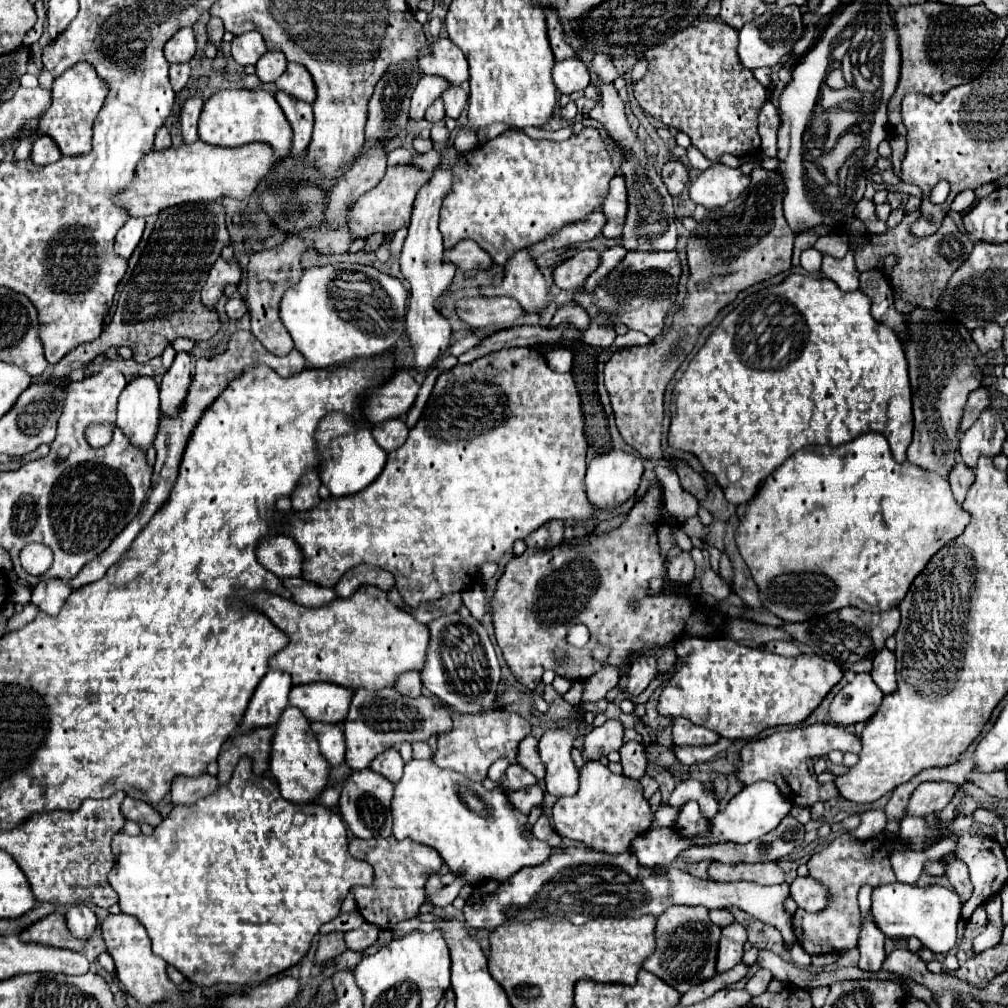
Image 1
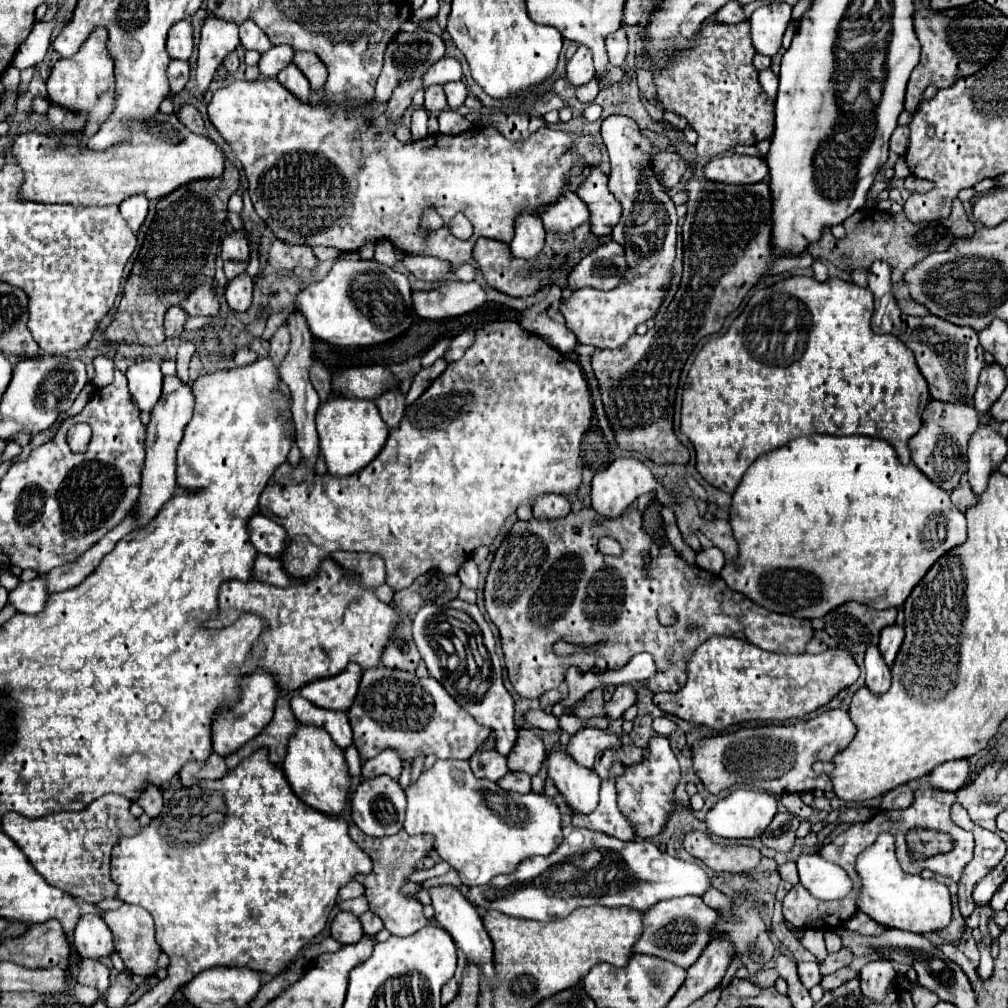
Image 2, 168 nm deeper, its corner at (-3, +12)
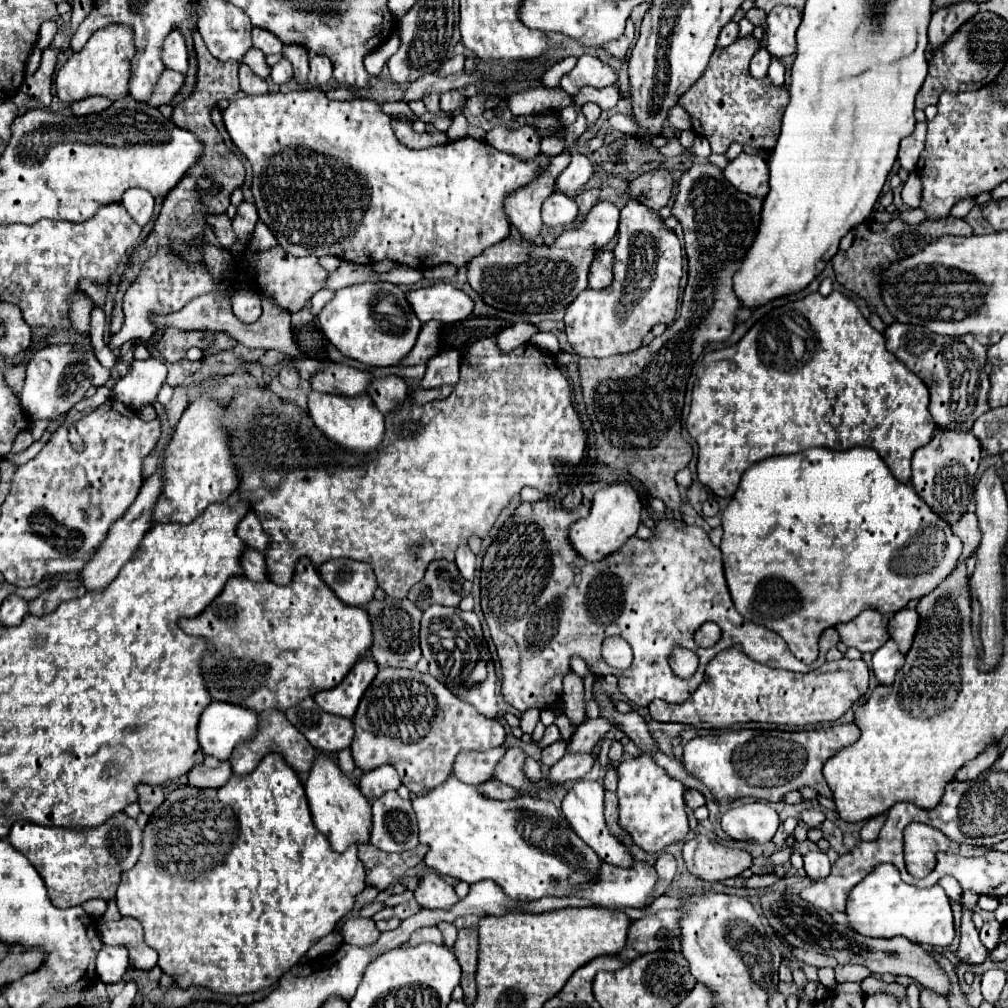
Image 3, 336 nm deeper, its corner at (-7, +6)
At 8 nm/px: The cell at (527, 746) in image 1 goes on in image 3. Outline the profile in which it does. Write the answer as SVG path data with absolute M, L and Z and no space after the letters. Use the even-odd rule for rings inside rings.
M508 749L506 757L502 757L502 761L498 763L498 769L494 771L494 779L502 781L504 785L510 785L514 789L522 789L522 787L530 787L532 783L524 777L522 773L522 765L524 765L524 751L522 749Z

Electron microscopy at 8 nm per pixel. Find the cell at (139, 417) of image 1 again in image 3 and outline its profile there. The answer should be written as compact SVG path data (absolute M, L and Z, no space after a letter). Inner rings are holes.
M154 357L146 361L132 361L128 373L112 389L112 397L138 409L146 403L152 403L166 381L166 365Z

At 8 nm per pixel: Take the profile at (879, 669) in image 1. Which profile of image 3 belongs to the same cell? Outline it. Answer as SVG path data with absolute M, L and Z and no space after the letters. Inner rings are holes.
M908 607L894 613L890 619L890 625L888 625L888 633L898 643L902 653L908 653L916 629L918 629L918 611L908 609Z

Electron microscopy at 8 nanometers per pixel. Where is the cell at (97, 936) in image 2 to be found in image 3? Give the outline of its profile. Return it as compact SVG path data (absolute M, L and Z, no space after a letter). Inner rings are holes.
M104 945L102 951L98 953L96 971L98 971L100 981L106 983L106 985L120 983L122 975L126 973L128 967L130 967L130 963L128 963L128 949Z

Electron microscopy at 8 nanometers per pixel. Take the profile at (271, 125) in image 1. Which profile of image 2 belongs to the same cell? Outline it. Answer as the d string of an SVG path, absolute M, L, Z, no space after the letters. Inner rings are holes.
M258 79L258 81L234 81L226 87L220 87L218 91L214 91L212 95L212 101L208 103L208 117L212 121L212 125L218 129L218 133L224 137L224 141L230 145L230 149L234 151L234 155L241 162L244 173L246 173L246 179L248 179L248 191L250 191L250 199L254 203L254 209L256 213L266 221L266 225L274 231L274 235L286 243L292 243L292 245L308 245L308 247L314 247L314 245L326 245L326 247L336 247L340 251L356 251L358 247L362 247L364 241L374 241L374 239L392 239L396 243L398 249L402 249L404 253L420 253L424 251L426 255L434 255L434 257L440 257L440 259L446 259L450 261L454 267L470 261L470 255L472 255L472 247L476 243L478 237L488 237L488 239L496 239L496 241L502 241L502 243L510 243L512 237L514 237L514 223L516 223L516 215L520 211L544 211L546 207L550 207L550 203L554 203L558 197L562 197L562 191L568 183L568 177L570 177L570 171L572 167L576 167L580 161L584 161L588 167L594 167L602 161L602 151L600 147L596 145L594 137L592 135L580 135L580 133L568 133L568 131L556 131L556 129L550 129L550 127L542 127L538 129L536 133L532 133L528 139L524 141L510 141L506 139L498 129L494 127L482 127L482 125L474 125L470 127L468 131L460 133L460 135L430 135L422 141L412 141L412 143L400 143L392 131L376 131L368 125L368 117L370 117L370 111L366 113L348 113L344 109L332 113L328 111L324 105L310 105L310 103L302 103L298 101L290 91L286 91L276 79ZM424 207L434 207L442 219L444 219L444 225L434 231L434 233L420 233L418 231L418 219L424 211ZM456 213L464 213L468 217L468 221L472 223L474 227L474 233L470 239L462 241L462 239L456 239L452 237L452 231L448 227L448 223L452 221L452 217Z

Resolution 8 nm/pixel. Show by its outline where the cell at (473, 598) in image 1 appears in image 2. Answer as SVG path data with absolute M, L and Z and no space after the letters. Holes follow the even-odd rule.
M468 559L468 561L460 567L458 577L460 577L460 581L462 581L464 587L468 587L468 589L476 589L476 587L478 587L478 579L480 579L480 573L478 573L476 563L474 563L472 559Z

